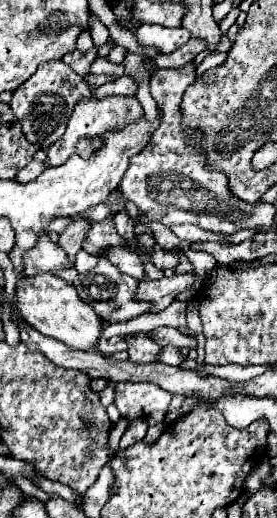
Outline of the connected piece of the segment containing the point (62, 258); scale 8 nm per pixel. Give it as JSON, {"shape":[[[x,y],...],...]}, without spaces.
{"shape":[[[47,235],[39,237],[37,243],[39,245],[27,251],[23,257],[23,267],[27,277],[35,277],[39,273],[59,273],[71,267],[71,263],[67,261],[67,253],[63,253],[59,245],[51,243]]]}

